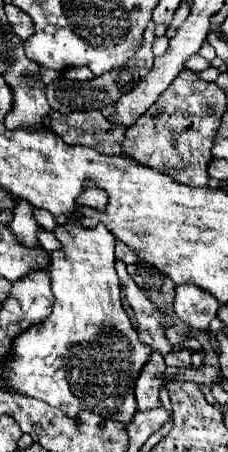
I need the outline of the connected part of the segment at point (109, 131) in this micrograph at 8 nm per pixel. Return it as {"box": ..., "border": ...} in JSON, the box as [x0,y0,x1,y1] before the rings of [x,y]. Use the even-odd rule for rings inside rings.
{"box":[49,111,125,155],"border":[[[75,111],[71,115],[53,113],[49,119],[49,129],[59,135],[67,145],[85,145],[107,155],[121,155],[121,139],[125,139],[125,127],[111,125],[101,115],[101,111]]]}

